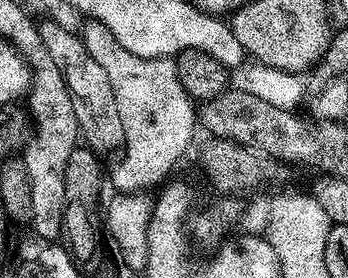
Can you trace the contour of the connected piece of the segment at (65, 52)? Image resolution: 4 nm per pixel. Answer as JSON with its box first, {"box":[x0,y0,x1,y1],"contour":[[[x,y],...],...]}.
{"box":[37,19,123,155],"contour":[[[48,19],[38,24],[37,31],[43,39],[43,47],[47,47],[51,59],[55,59],[69,89],[71,107],[75,107],[77,128],[84,144],[101,155],[116,145],[118,148],[123,142],[123,123],[119,123],[119,107],[115,107],[115,91],[111,91],[107,71],[103,71],[103,67],[91,59],[84,41],[77,33],[67,31],[59,27],[59,23]]]}

